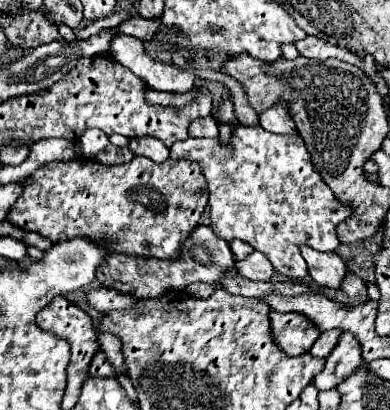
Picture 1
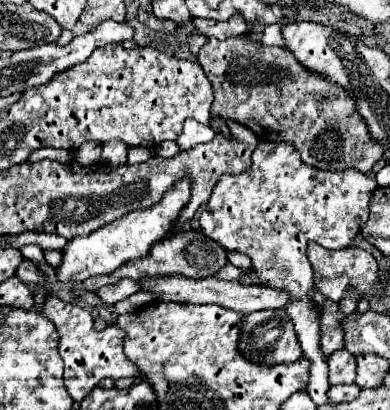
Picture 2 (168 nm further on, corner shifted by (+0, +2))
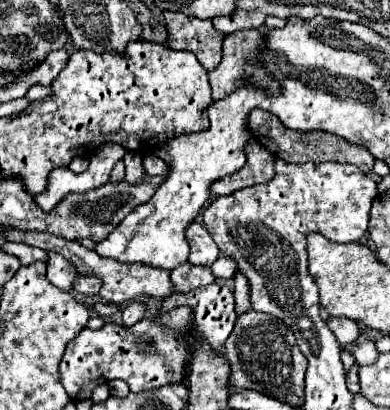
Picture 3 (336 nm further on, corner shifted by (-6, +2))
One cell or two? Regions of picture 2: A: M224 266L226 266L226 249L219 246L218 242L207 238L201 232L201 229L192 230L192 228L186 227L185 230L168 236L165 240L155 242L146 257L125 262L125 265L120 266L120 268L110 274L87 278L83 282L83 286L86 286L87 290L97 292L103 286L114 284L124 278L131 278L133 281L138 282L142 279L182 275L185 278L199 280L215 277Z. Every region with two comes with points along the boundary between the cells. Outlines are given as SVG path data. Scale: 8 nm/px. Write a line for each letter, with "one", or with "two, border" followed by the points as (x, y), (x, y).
A: one

